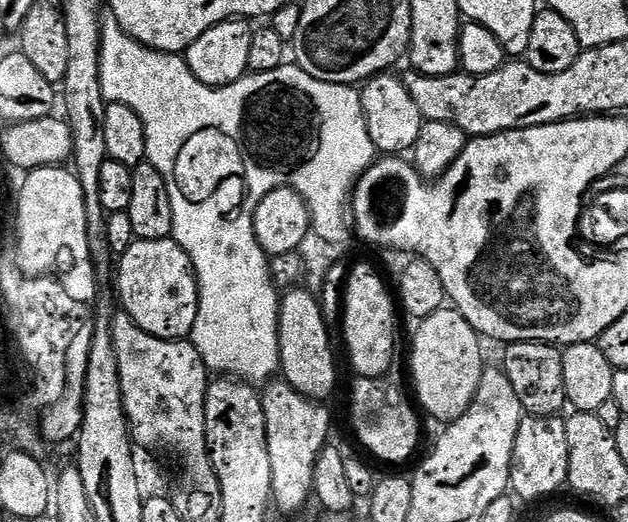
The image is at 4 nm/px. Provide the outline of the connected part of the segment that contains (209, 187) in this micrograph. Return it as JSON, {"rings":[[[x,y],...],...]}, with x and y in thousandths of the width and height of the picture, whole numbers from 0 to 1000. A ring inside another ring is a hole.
{"rings":[[[180,44],[169,46],[161,67],[161,172],[169,195],[201,201],[221,220],[234,259],[236,314],[245,316],[266,351],[266,374],[272,381],[275,414],[274,460],[280,462],[282,471],[301,490],[301,502],[307,506],[307,523],[314,531],[314,602],[304,640],[306,661],[317,672],[328,709],[341,716],[346,713],[346,718],[363,718],[404,741],[420,739],[436,720],[433,715],[443,713],[447,695],[447,667],[441,640],[444,554],[436,546],[433,527],[427,519],[425,489],[416,479],[416,469],[403,446],[403,408],[411,389],[432,364],[462,356],[467,347],[467,324],[473,324],[473,331],[479,331],[479,324],[543,324],[543,331],[549,331],[549,324],[586,324],[594,314],[602,291],[591,274],[591,259],[584,251],[573,176],[559,163],[535,163],[495,151],[495,144],[489,144],[489,136],[478,132],[471,121],[455,121],[438,136],[424,140],[396,140],[382,148],[374,159],[358,163],[354,170],[339,170],[334,163],[317,159],[317,151],[304,144],[293,107],[236,94]]]}

